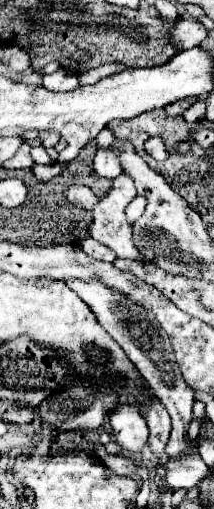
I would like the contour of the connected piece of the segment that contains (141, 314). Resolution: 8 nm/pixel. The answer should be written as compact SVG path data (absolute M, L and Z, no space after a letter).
M69 279L65 283L89 305L89 309L95 313L99 325L121 345L121 349L125 351L129 361L141 371L141 375L145 377L145 381L153 389L155 397L167 409L167 413L173 421L173 431L171 431L171 439L169 439L169 447L167 447L169 455L173 459L179 459L185 453L193 453L197 439L189 439L189 435L187 435L191 411L193 411L193 401L195 401L193 389L185 385L185 379L183 379L179 367L175 363L171 363L171 357L175 357L173 347L171 347L169 335L165 335L165 331L161 331L157 317L151 311L147 311L145 307L133 303L127 295L103 285L101 281Z

